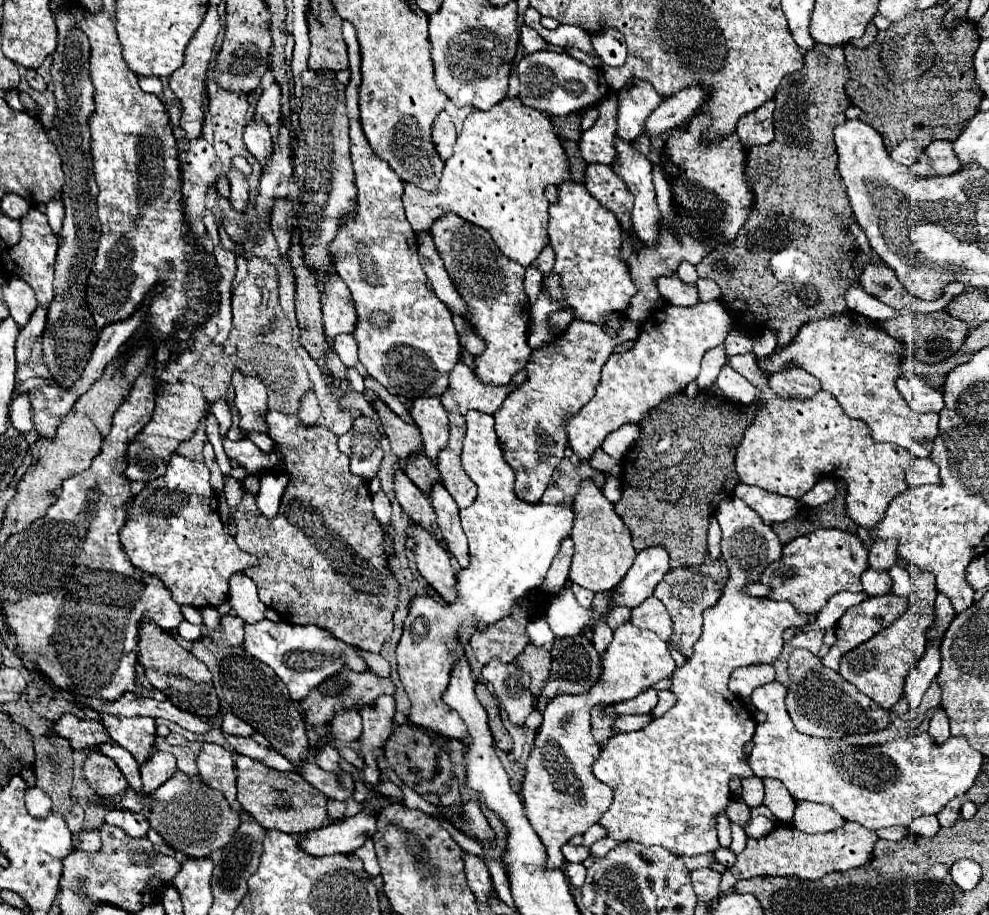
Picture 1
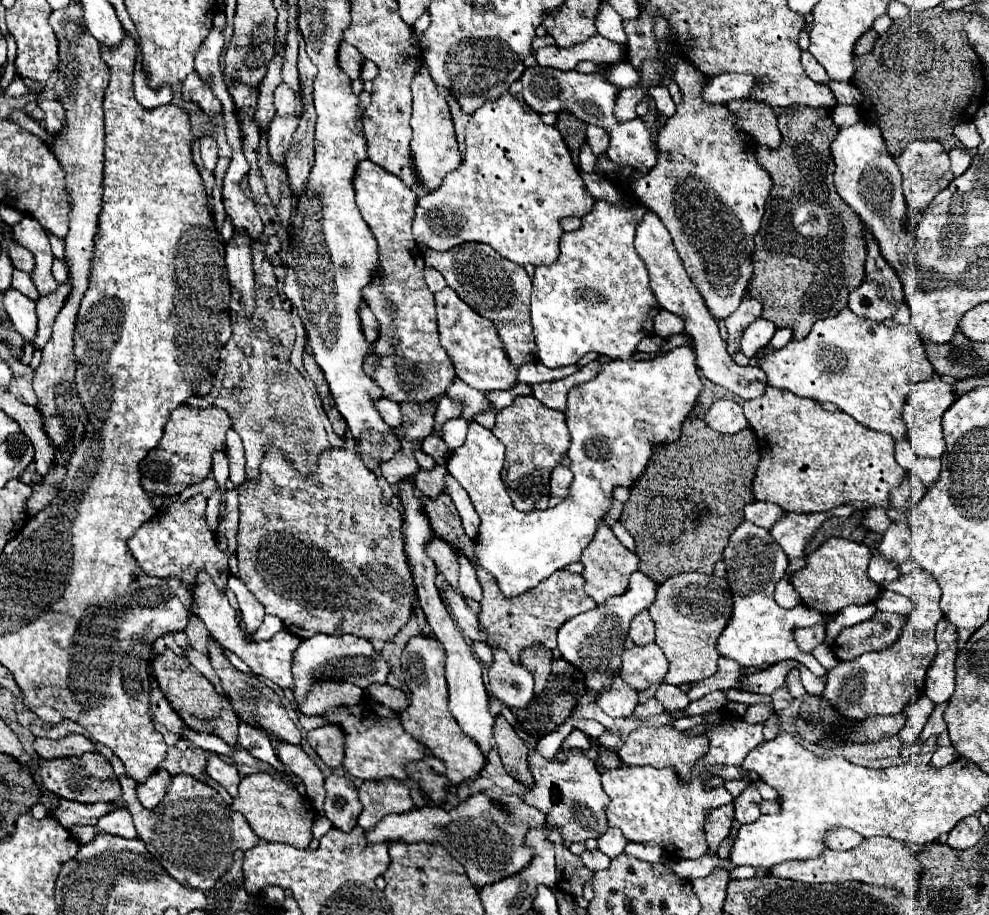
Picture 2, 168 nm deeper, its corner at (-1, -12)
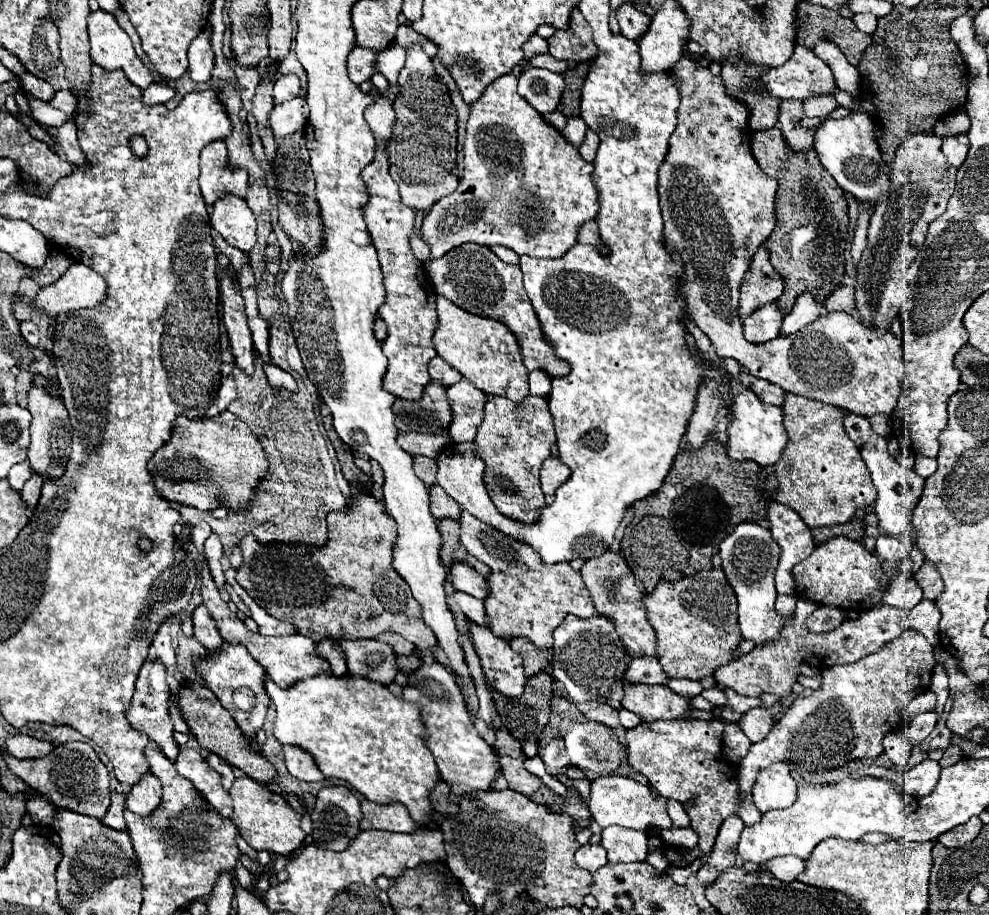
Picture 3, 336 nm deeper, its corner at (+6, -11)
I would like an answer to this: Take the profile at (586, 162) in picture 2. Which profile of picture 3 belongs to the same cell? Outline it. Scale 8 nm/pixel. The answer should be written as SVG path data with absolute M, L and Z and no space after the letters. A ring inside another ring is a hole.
M578 115L570 117L566 127L562 129L562 135L568 139L568 143L572 143L574 147L580 147L580 143L584 141L584 133L586 133L586 123L584 119L580 119Z

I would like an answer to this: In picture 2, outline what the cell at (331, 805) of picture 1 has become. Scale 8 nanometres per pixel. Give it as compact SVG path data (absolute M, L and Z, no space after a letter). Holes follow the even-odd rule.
M279 742L277 752L279 752L281 762L285 762L289 766L289 770L305 782L307 796L311 796L311 804L315 806L317 812L323 814L323 802L325 802L323 772L317 768L317 764L309 758L309 754L301 746L291 746L291 744Z

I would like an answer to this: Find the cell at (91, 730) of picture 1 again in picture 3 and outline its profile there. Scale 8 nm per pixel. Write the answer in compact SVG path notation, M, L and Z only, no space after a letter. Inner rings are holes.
M12 735L4 741L4 749L16 759L38 759L46 757L54 749L54 743L38 741L28 735Z

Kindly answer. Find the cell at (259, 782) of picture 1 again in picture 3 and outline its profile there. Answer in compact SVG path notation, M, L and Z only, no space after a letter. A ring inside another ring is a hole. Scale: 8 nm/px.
M240 777L234 781L230 789L230 797L234 801L234 811L232 811L232 823L236 823L238 831L246 839L246 843L256 849L256 851L268 851L276 855L290 855L294 849L298 849L304 841L304 831L300 827L302 815L296 813L288 801L266 789L264 785L256 783L250 777Z

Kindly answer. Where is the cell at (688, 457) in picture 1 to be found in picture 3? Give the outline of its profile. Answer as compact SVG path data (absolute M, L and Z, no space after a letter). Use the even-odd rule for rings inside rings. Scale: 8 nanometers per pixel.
M708 439L704 447L696 453L678 453L676 463L652 499L634 503L634 519L626 527L626 535L620 543L622 555L634 575L642 581L644 593L652 593L654 587L664 581L678 581L690 577L698 571L712 569L712 557L718 553L720 541L724 541L738 523L742 521L760 521L766 519L766 499L760 491L760 471L762 467L752 461L732 461L728 459L724 445Z

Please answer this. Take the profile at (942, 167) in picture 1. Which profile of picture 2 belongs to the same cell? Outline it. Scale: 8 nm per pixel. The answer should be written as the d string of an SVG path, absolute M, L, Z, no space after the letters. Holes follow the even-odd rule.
M959 148L949 152L949 160L951 160L951 172L955 176L961 176L969 168L969 164L971 164L971 156L967 152L959 150Z

